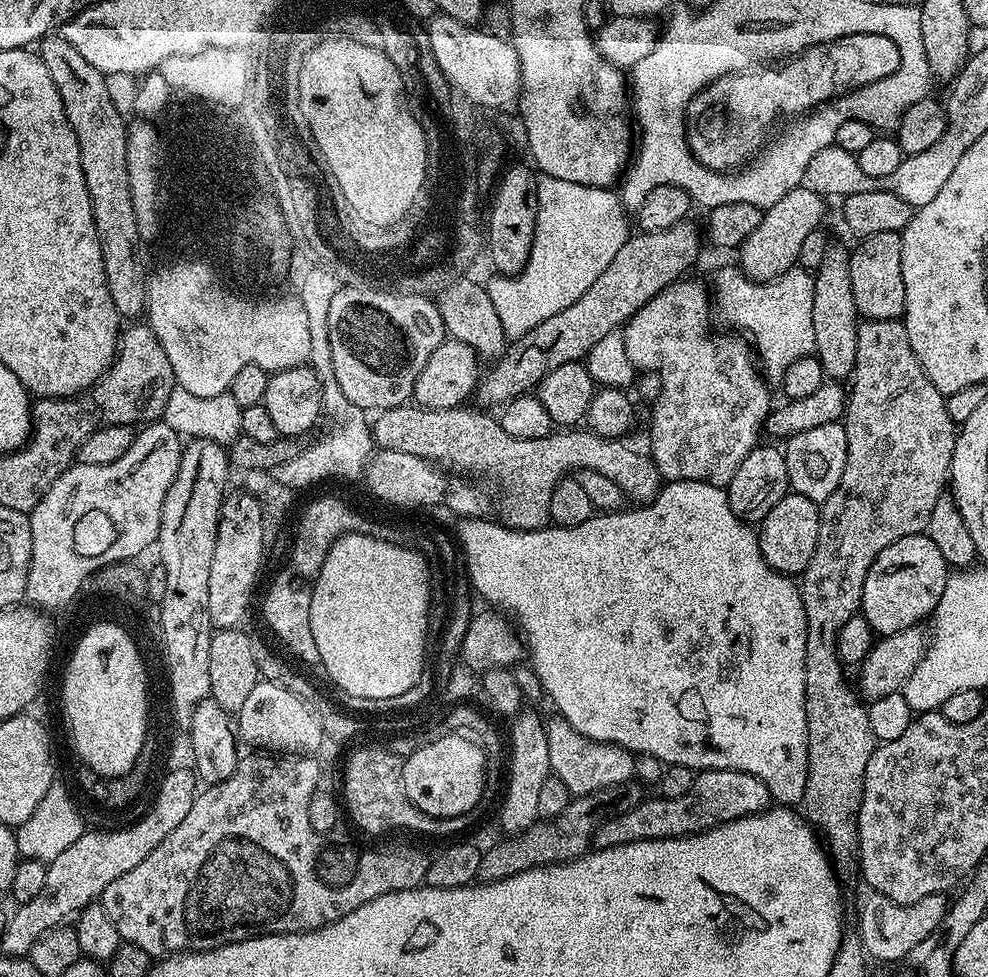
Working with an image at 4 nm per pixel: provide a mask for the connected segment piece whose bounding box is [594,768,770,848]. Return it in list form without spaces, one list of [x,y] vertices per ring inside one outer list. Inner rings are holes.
[[[710,768],[701,771],[696,777],[694,786],[682,794],[682,798],[666,798],[659,794],[653,800],[641,799],[639,804],[625,808],[619,816],[609,816],[596,829],[594,844],[596,848],[622,846],[628,842],[643,840],[669,840],[675,836],[690,836],[705,832],[707,828],[717,828],[731,820],[743,816],[753,816],[769,807],[768,787],[754,774],[738,770]]]

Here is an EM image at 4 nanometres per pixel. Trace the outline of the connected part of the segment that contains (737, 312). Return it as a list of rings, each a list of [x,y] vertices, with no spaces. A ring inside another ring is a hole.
[[[736,266],[724,268],[716,276],[716,292],[714,288],[715,311],[716,308],[720,311],[720,316],[726,323],[737,324],[741,328],[739,331],[745,337],[752,336],[753,341],[751,340],[751,343],[754,345],[755,355],[758,357],[769,381],[779,381],[794,361],[811,357],[815,353],[814,282],[812,277],[813,273],[811,271],[799,266],[791,268],[786,274],[779,276],[777,280],[762,280],[759,282],[750,280]]]

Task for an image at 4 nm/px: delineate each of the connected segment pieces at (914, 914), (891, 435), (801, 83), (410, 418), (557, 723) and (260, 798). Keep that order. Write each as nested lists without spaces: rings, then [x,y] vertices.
[[[874,891],[860,904],[856,912],[856,924],[860,945],[873,961],[900,960],[911,957],[912,951],[944,921],[950,907],[950,900],[944,894],[930,894],[930,898],[922,898],[922,902],[913,904],[895,904],[890,898]]]
[[[903,319],[864,320],[857,327],[856,333],[858,334],[858,350],[856,351],[854,370],[850,377],[852,392],[850,388],[846,396],[842,417],[842,425],[846,434],[845,469],[842,471],[842,478],[838,482],[837,489],[826,498],[824,503],[820,504],[818,546],[814,546],[814,558],[810,558],[806,570],[802,573],[802,583],[799,585],[800,597],[806,610],[806,718],[808,719],[808,777],[806,778],[806,790],[804,791],[802,805],[811,812],[812,818],[808,823],[826,841],[826,851],[834,865],[835,871],[840,874],[850,871],[851,868],[853,871],[854,865],[858,860],[856,815],[862,806],[862,786],[864,785],[864,775],[866,774],[866,762],[870,762],[870,754],[874,754],[878,743],[878,737],[873,734],[872,727],[870,726],[867,707],[863,703],[860,705],[861,697],[855,691],[852,693],[848,689],[847,682],[844,681],[844,671],[846,671],[846,668],[841,661],[838,651],[840,631],[842,626],[846,626],[846,622],[850,622],[852,616],[860,612],[862,586],[866,586],[866,574],[870,570],[870,566],[878,558],[878,554],[882,554],[882,550],[886,550],[886,546],[894,546],[894,542],[898,542],[898,538],[918,536],[927,529],[930,522],[930,514],[934,514],[934,506],[938,506],[938,498],[945,495],[946,485],[950,480],[952,455],[954,454],[954,446],[956,445],[958,435],[958,425],[954,423],[946,410],[946,397],[944,393],[939,392],[934,386],[934,382],[930,382],[930,378],[926,378],[926,374],[914,354],[914,350],[910,350],[910,338],[906,338]]]
[[[846,34],[807,48],[789,59],[783,72],[718,78],[688,103],[684,114],[688,150],[695,163],[711,172],[739,170],[756,157],[773,135],[772,127],[779,120],[799,118],[837,96],[847,96],[849,92],[882,82],[882,78],[890,78],[899,65],[898,46],[894,46],[886,34]]]
[[[419,406],[386,408],[371,425],[377,449],[402,450],[423,460],[469,477],[489,476],[500,487],[503,523],[519,532],[530,532],[550,524],[550,494],[558,481],[579,468],[604,474],[624,492],[629,501],[651,504],[662,487],[662,477],[651,455],[635,452],[623,439],[600,436],[585,430],[553,430],[546,438],[514,438],[506,434],[495,415],[475,412],[469,406],[434,410]]]
[[[563,718],[548,720],[548,749],[550,750],[551,775],[558,777],[572,792],[573,797],[590,796],[603,788],[624,786],[635,777],[635,755],[617,744],[599,744],[586,738]]]
[[[252,754],[245,755],[238,762],[234,774],[217,784],[207,785],[197,795],[190,806],[190,814],[174,826],[174,830],[134,870],[122,874],[122,878],[114,878],[110,886],[102,893],[99,903],[104,905],[106,914],[110,914],[110,922],[114,922],[114,930],[118,930],[121,941],[133,944],[153,958],[163,958],[178,952],[205,952],[211,948],[221,948],[223,944],[233,944],[251,936],[269,936],[283,932],[313,932],[322,926],[334,923],[338,918],[358,910],[366,902],[378,898],[387,892],[410,890],[421,887],[426,881],[429,853],[419,852],[416,848],[343,848],[340,844],[324,844],[325,837],[310,826],[310,798],[321,787],[320,764],[316,758],[304,754]]]

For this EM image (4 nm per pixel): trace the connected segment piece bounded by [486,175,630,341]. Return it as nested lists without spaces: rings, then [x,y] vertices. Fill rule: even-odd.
[[[545,175],[537,179],[536,185],[538,214],[526,266],[517,276],[492,274],[486,280],[490,302],[494,302],[494,311],[509,341],[522,338],[538,322],[546,322],[558,310],[578,302],[594,286],[598,274],[610,266],[614,254],[622,250],[630,235],[629,213],[612,188],[578,186],[578,182],[562,182],[562,178]]]

